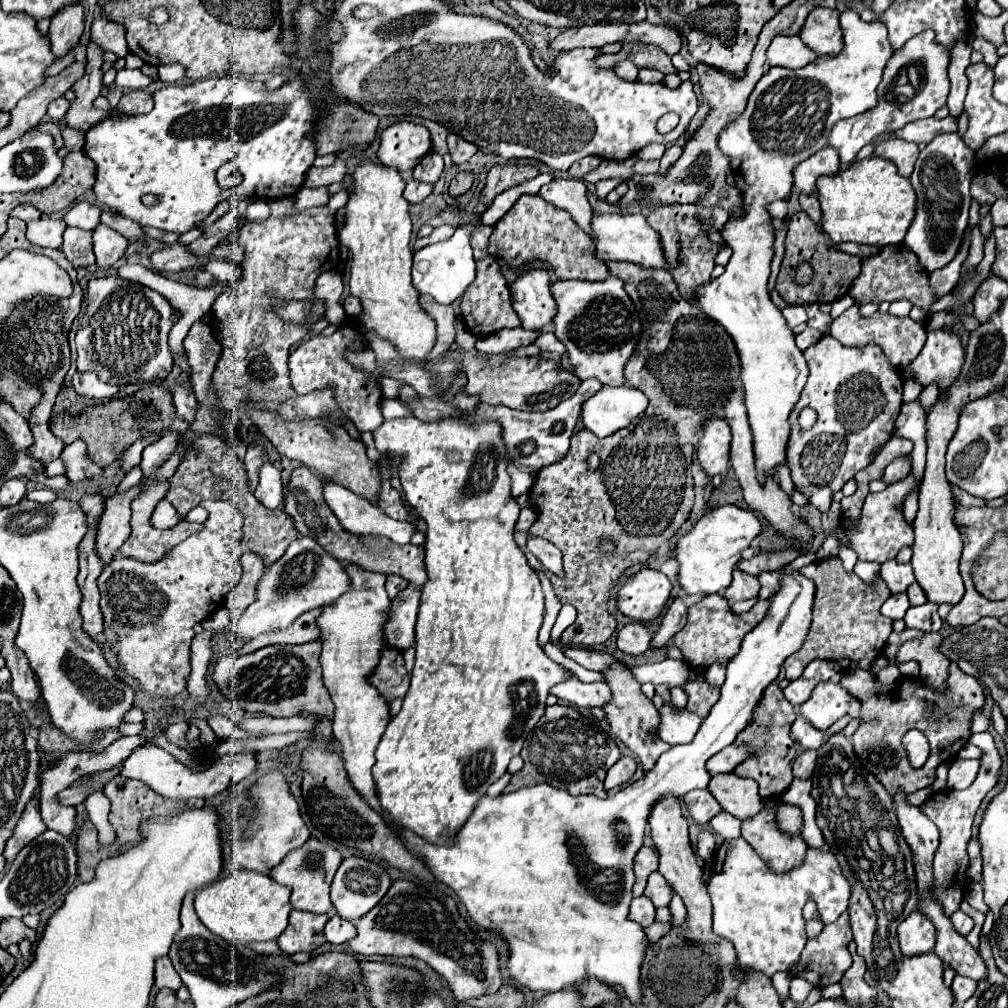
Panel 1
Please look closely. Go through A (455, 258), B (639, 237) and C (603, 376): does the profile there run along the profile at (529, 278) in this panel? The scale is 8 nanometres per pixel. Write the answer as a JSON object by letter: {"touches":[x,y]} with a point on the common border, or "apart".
{"A":"apart","B":"apart","C":{"touches":[555,305]}}

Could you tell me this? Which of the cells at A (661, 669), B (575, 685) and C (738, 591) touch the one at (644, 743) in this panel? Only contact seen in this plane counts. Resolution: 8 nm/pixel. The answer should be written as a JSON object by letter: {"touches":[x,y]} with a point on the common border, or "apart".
{"A":{"touches":[634,677]},"B":{"touches":[610,692]},"C":"apart"}

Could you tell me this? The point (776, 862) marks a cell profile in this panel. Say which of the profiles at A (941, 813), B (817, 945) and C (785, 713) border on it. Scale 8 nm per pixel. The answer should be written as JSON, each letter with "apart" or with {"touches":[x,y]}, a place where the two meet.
{"A":"apart","B":"apart","C":{"touches":[770,796]}}

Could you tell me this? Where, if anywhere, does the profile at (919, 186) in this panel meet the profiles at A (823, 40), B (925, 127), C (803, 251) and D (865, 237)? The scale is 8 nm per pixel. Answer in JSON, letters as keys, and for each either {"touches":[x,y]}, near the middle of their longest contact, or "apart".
{"A":"apart","B":{"touches":[940,133]},"C":"apart","D":{"touches":[915,208]}}

